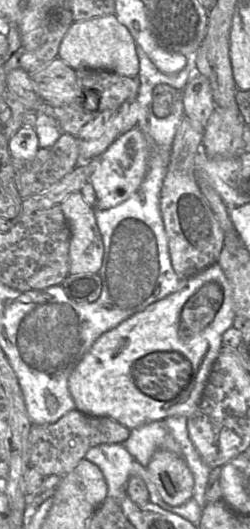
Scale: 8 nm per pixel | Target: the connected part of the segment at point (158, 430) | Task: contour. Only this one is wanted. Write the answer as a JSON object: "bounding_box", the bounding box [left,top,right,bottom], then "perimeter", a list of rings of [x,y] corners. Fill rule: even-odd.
{"bounding_box":[122,420,181,467],"perimeter":[[[165,420],[153,421],[132,429],[122,445],[143,467],[148,465],[155,451],[159,449],[181,455],[181,449],[167,428]]]}

